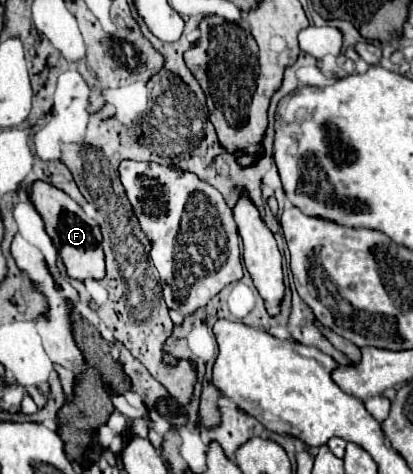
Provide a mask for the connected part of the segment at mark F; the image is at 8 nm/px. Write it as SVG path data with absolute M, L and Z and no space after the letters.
M34 182L32 202L44 220L46 232L52 238L54 246L58 248L62 262L66 264L68 276L76 278L76 280L104 278L106 266L104 266L104 250L102 250L102 232L100 232L98 222L94 218L86 216L82 206L78 202L74 202L66 192L58 190L46 182Z

